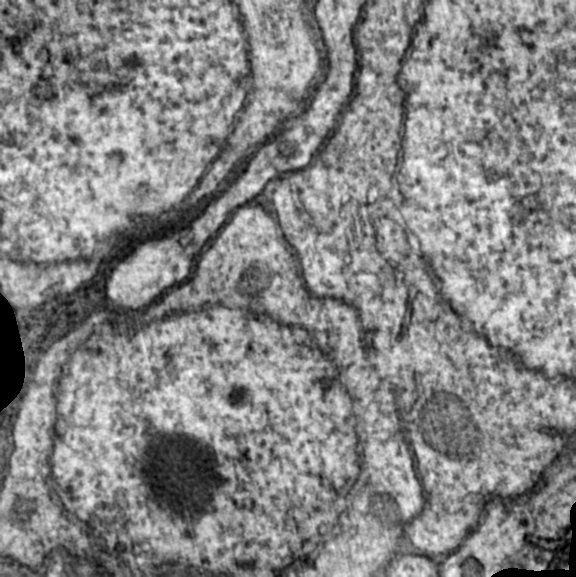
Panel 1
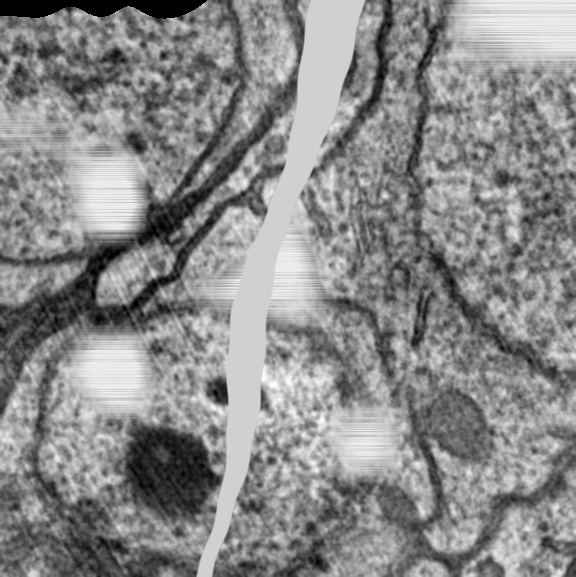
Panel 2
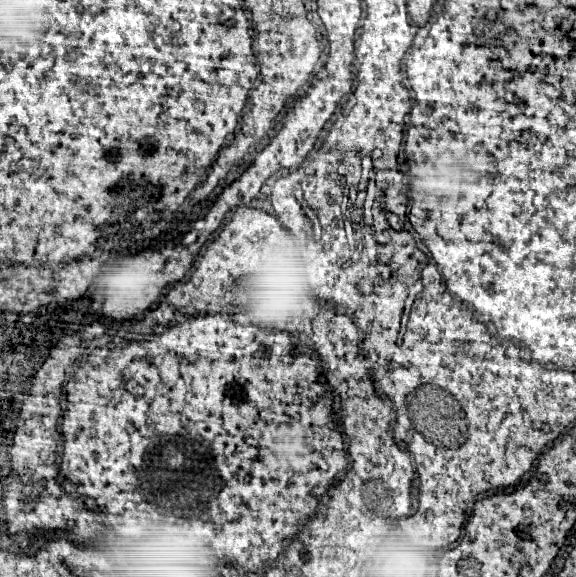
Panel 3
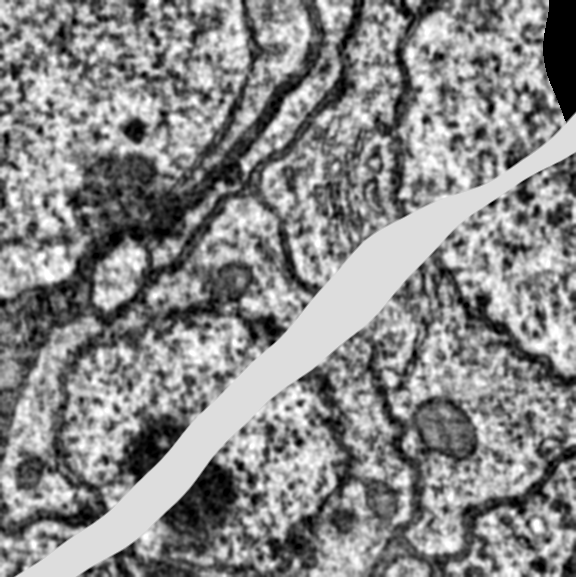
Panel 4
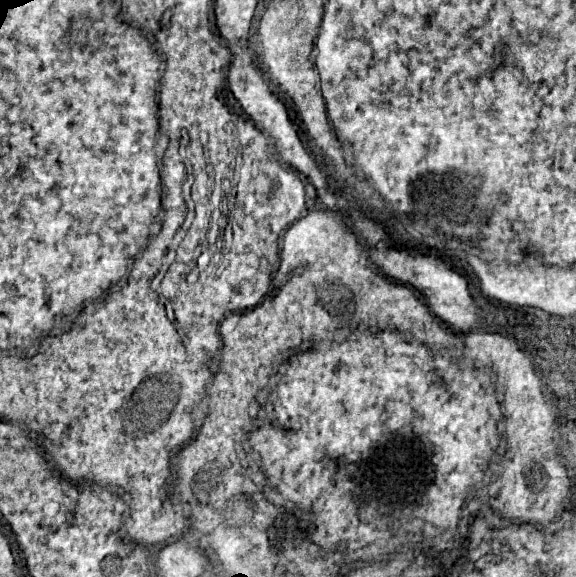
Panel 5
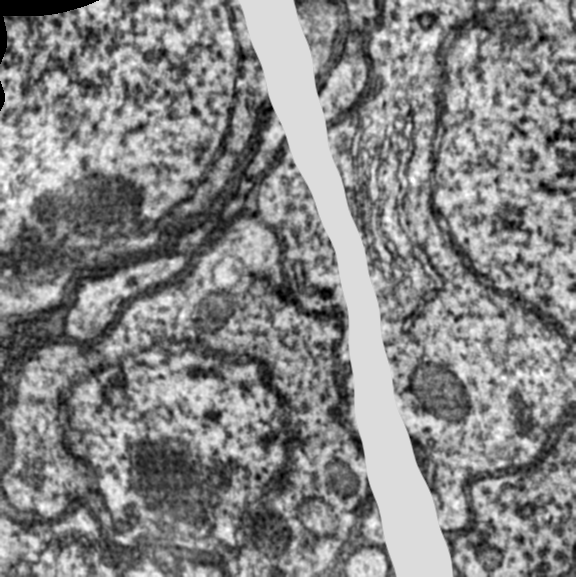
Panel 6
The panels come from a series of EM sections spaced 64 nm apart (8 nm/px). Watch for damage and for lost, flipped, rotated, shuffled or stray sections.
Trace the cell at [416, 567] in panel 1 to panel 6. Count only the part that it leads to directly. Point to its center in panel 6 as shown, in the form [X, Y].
[367, 569]

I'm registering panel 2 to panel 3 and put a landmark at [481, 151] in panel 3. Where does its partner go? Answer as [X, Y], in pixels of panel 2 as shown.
[492, 154]

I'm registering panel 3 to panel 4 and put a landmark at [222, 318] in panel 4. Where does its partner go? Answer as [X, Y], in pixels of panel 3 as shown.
[232, 330]

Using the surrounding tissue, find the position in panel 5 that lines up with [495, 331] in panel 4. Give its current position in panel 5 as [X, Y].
[94, 313]

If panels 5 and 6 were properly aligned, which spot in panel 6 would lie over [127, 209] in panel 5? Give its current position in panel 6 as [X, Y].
[464, 204]

